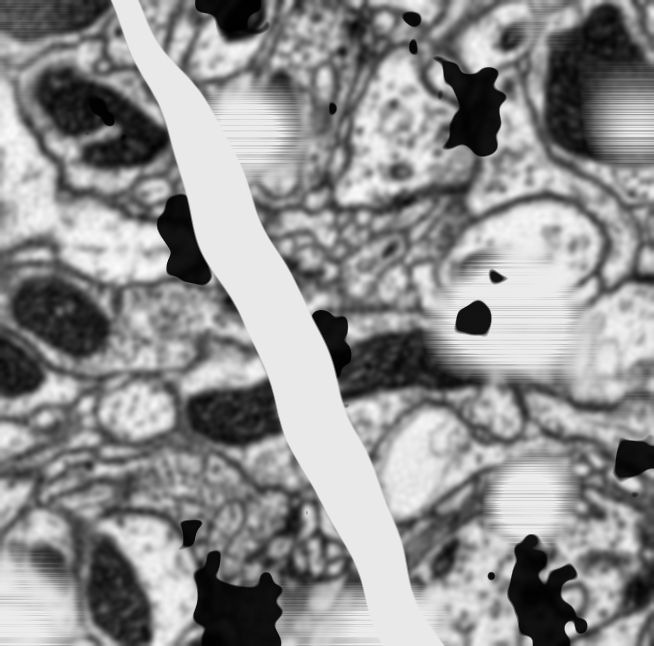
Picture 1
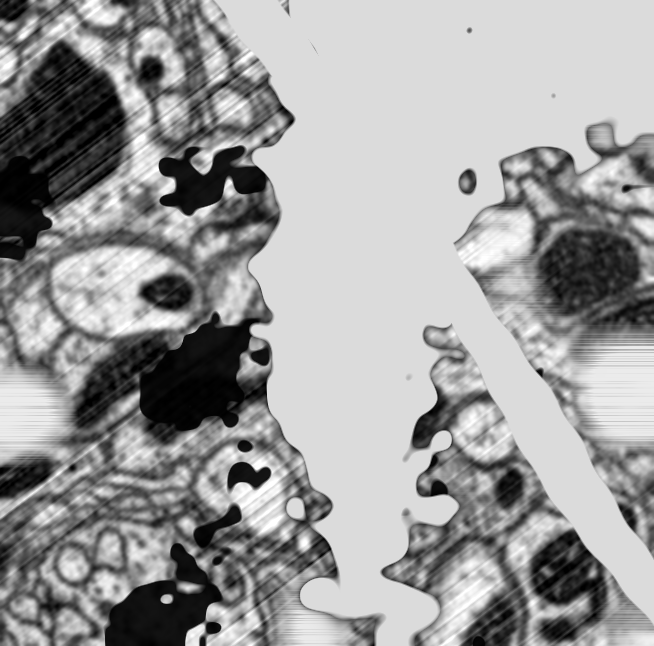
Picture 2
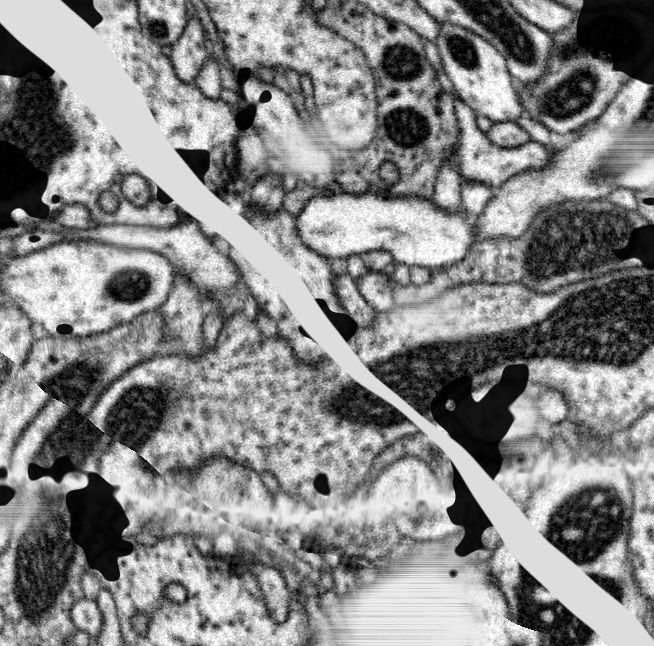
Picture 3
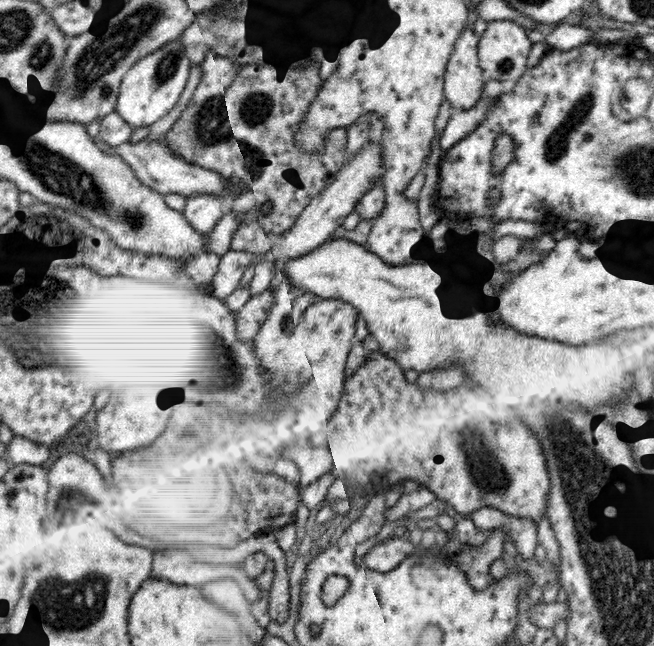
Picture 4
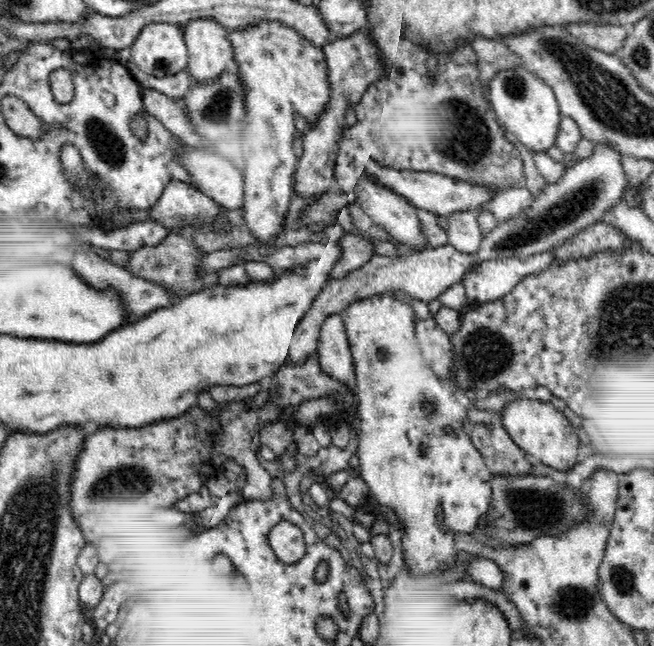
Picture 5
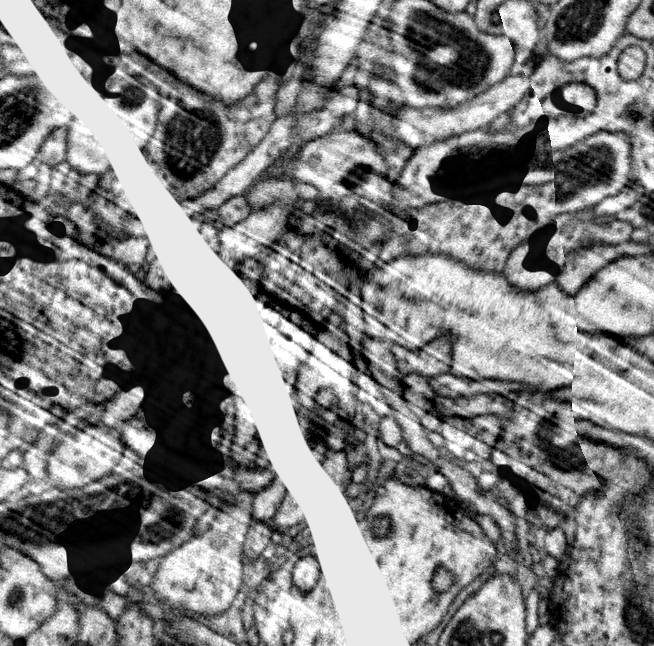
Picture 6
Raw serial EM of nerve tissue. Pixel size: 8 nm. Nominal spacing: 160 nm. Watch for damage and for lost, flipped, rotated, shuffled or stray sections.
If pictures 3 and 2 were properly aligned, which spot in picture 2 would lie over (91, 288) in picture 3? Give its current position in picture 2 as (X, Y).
(111, 298)

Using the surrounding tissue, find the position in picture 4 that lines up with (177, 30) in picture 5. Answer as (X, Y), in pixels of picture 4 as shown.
(489, 27)

